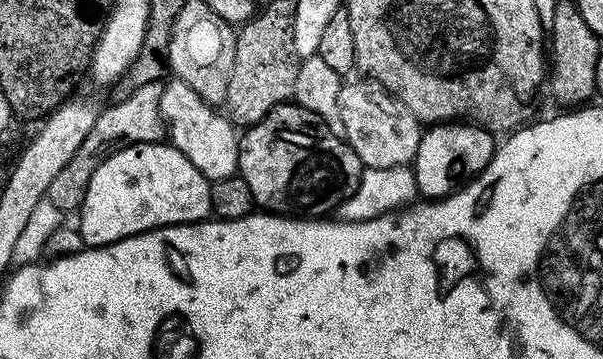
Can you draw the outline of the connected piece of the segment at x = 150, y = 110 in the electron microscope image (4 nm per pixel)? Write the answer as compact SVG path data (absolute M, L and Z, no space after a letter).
M163 82L145 84L145 88L137 88L128 98L112 101L112 106L104 105L100 109L93 128L89 128L89 136L85 136L85 144L77 148L77 156L57 172L53 184L49 184L46 201L52 202L60 212L78 211L85 200L85 192L89 188L89 180L93 180L93 172L109 152L114 152L121 146L145 144L146 142L162 142L165 138L165 123L159 105Z

